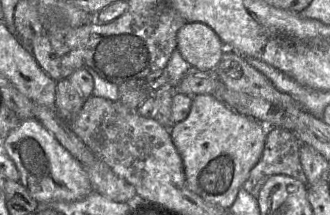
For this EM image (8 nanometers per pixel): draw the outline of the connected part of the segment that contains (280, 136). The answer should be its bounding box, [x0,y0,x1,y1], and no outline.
[242,128,307,198]

